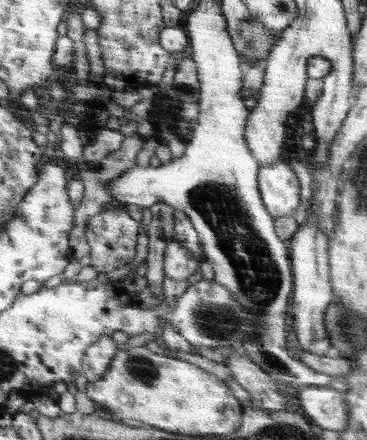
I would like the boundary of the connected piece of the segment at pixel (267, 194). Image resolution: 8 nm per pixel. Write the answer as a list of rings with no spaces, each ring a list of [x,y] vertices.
[[[274,162],[259,169],[260,191],[263,194],[264,207],[275,218],[295,215],[302,199],[302,187],[298,185],[296,173],[284,165]]]

